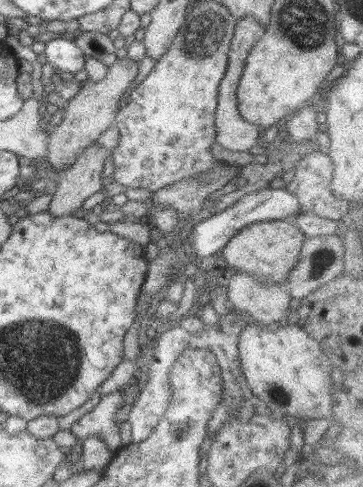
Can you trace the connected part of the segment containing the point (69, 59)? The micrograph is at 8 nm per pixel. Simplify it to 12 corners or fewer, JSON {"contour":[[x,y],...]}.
{"contour":[[56,38],[45,44],[56,71],[80,74],[85,54],[75,41]]}

